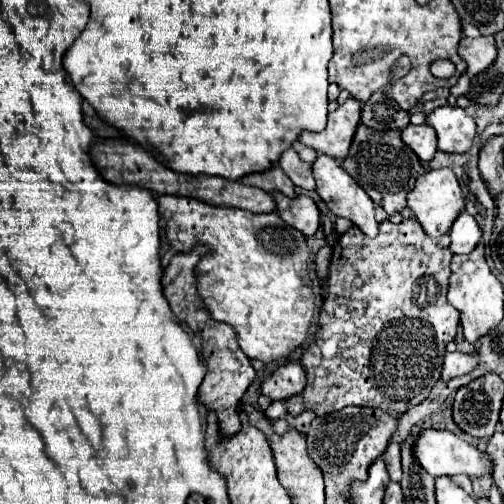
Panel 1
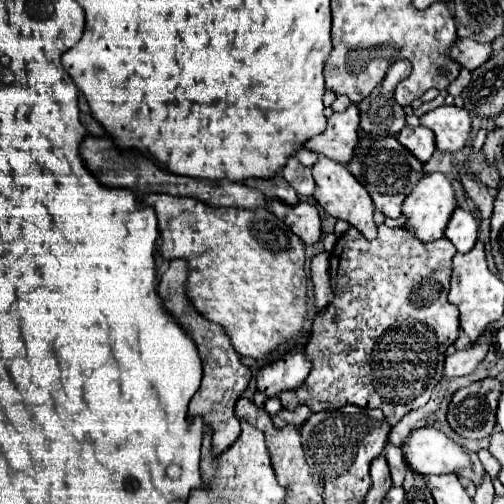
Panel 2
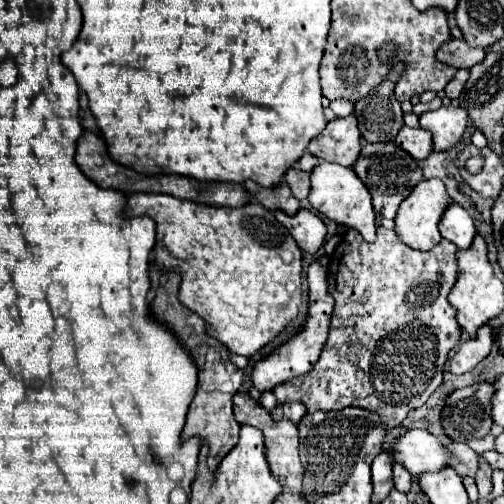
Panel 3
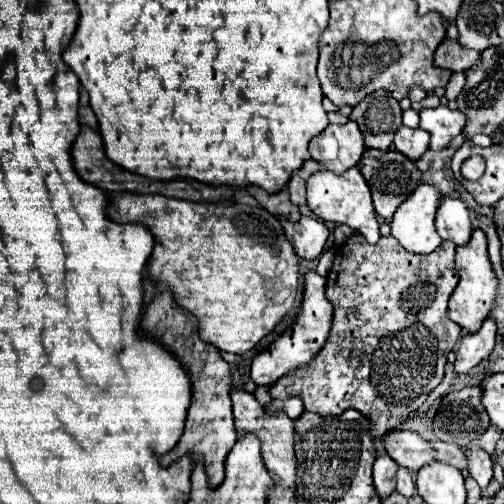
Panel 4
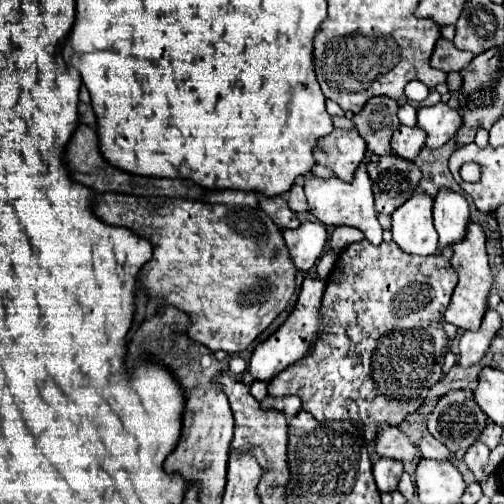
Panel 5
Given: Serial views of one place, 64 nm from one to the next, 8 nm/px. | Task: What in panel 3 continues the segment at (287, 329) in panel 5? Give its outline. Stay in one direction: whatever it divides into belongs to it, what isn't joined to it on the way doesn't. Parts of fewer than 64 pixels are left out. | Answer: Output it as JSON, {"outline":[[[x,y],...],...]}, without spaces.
{"outline":[[[320,262],[310,264],[308,268],[308,318],[304,322],[304,326],[298,330],[296,336],[288,338],[282,346],[278,346],[272,354],[268,354],[266,358],[258,360],[254,364],[252,370],[252,382],[260,392],[272,390],[278,384],[284,384],[296,376],[302,376],[304,372],[310,372],[310,368],[314,366],[314,362],[318,360],[326,338],[328,338],[328,328],[330,328],[330,316],[332,316],[332,308],[334,308],[334,300],[328,294],[328,286],[326,286],[326,268]]]}

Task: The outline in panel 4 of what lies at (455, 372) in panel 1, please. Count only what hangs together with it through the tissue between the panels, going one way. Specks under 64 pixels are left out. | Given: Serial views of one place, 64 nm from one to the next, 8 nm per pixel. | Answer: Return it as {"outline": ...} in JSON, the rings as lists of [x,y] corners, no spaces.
{"outline":[[[492,318],[484,320],[482,328],[476,334],[466,334],[460,340],[460,350],[456,354],[454,370],[456,372],[468,372],[474,368],[480,360],[488,358],[496,342],[496,322]]]}

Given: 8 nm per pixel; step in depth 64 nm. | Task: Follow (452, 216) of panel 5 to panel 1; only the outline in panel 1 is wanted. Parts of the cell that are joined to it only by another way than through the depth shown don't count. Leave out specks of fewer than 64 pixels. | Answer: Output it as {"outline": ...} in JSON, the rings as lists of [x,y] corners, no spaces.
{"outline":[[[460,212],[460,216],[454,220],[448,234],[452,238],[450,250],[454,254],[468,254],[476,248],[480,236],[482,236],[482,230],[468,212]]]}

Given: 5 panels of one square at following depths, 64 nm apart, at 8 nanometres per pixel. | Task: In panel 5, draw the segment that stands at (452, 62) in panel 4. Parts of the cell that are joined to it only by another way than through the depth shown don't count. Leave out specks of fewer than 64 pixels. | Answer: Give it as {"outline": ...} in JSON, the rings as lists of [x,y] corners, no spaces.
{"outline":[[[440,38],[434,46],[430,66],[438,68],[438,70],[444,70],[444,72],[460,72],[462,68],[466,68],[470,64],[472,58],[474,58],[472,52],[458,50],[452,42]]]}

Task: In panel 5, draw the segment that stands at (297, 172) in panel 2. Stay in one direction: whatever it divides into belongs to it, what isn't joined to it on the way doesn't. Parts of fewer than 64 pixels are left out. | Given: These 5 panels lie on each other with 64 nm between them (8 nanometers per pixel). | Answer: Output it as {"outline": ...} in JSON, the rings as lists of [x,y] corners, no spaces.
{"outline":[[[294,184],[294,188],[290,190],[290,198],[288,198],[288,206],[296,212],[296,214],[302,214],[302,212],[308,212],[308,204],[306,204],[306,196],[304,196],[304,190],[300,184]]]}

